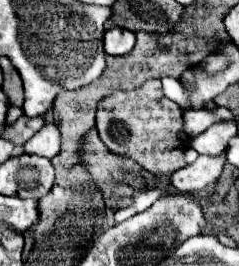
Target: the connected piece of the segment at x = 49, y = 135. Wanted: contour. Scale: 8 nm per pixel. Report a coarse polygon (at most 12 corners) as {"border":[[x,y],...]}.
{"border":[[54,123],[44,125],[24,151],[52,159],[60,151]]}

